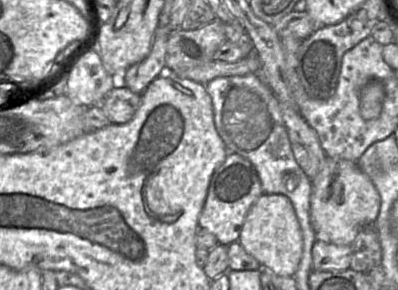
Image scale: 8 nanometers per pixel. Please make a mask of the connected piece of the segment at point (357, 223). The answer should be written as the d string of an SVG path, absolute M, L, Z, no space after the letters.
M327 157L311 186L310 216L316 240L351 246L359 231L378 216L380 195L357 162Z

